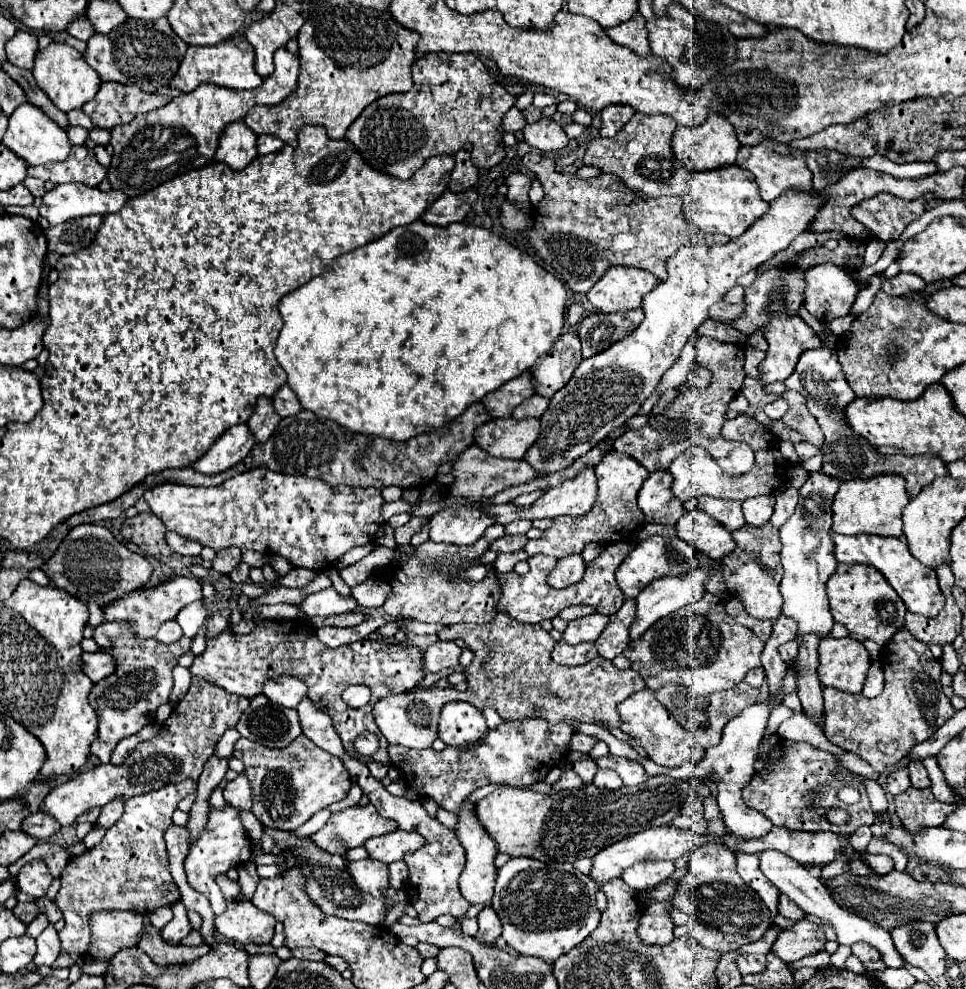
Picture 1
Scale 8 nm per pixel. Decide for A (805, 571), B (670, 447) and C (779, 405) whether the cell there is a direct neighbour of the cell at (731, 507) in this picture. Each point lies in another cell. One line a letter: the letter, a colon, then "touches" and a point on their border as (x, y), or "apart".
A: apart
B: apart
C: apart

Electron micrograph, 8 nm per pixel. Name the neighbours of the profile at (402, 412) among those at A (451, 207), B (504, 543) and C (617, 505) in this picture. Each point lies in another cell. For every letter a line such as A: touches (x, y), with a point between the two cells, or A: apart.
A: touches (440, 225)
B: apart
C: apart

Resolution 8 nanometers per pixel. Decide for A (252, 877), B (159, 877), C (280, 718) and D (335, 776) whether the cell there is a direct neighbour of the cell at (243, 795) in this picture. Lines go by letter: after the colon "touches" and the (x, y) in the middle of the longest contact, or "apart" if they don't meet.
A: apart
B: apart
C: apart
D: touches (251, 789)

